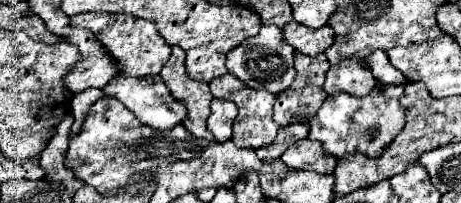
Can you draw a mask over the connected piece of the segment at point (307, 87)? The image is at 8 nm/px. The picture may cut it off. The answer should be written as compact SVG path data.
M296 52L294 64L296 64L296 78L290 84L290 88L276 98L274 104L274 122L278 126L286 126L314 116L326 98L326 92L322 90L324 74L330 68L326 54L298 56Z

